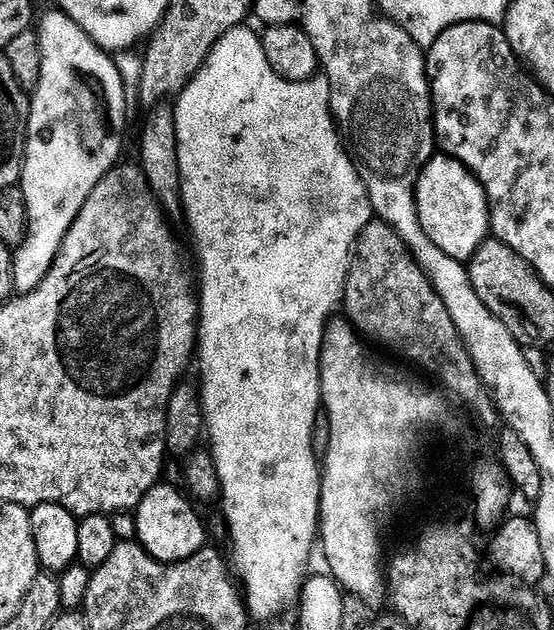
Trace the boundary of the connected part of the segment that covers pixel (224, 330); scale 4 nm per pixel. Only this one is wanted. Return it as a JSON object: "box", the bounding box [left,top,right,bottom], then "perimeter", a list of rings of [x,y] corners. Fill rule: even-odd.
{"box":[173,24,373,613],"perimeter":[[[246,24],[238,25],[219,40],[207,56],[207,64],[184,87],[183,92],[178,94],[173,106],[185,225],[191,228],[191,233],[195,236],[195,247],[199,251],[197,369],[223,369],[221,401],[202,401],[205,433],[207,437],[211,436],[209,452],[215,459],[222,500],[235,501],[235,522],[232,520],[229,525],[229,542],[231,541],[231,549],[235,552],[233,569],[243,576],[241,589],[245,594],[245,605],[249,613],[263,613],[263,609],[282,610],[285,605],[283,601],[296,596],[300,588],[299,576],[311,557],[311,548],[314,545],[316,548],[317,545],[321,465],[314,457],[311,440],[315,412],[321,406],[319,356],[323,350],[323,336],[327,334],[328,324],[332,320],[331,312],[340,308],[343,299],[343,288],[347,282],[355,241],[363,228],[373,220],[373,210],[367,185],[355,170],[355,163],[344,146],[334,117],[331,116],[331,88],[326,76],[316,75],[309,81],[287,81],[277,75],[269,59],[265,59],[262,36],[247,28]]]}

